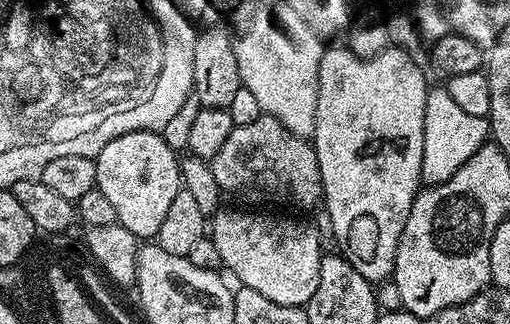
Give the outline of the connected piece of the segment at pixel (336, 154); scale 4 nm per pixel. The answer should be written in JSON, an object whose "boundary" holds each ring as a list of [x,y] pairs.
{"boundary":[[[333,44],[329,46],[328,51],[322,56],[322,64],[318,68],[318,112],[316,113],[316,132],[314,135],[314,145],[316,147],[316,155],[318,156],[318,164],[320,165],[320,175],[322,176],[322,184],[324,185],[324,196],[322,199],[323,209],[330,216],[330,224],[332,225],[331,237],[336,238],[339,253],[343,254],[344,259],[350,264],[354,264],[354,268],[358,268],[358,272],[362,272],[362,276],[366,276],[366,280],[373,284],[384,284],[393,277],[394,271],[396,269],[396,253],[398,252],[398,240],[402,236],[402,228],[406,228],[406,220],[410,216],[410,208],[414,204],[417,194],[420,193],[422,189],[422,179],[420,173],[422,172],[422,124],[426,120],[426,96],[430,89],[430,81],[428,82],[429,75],[426,73],[424,75],[424,70],[415,62],[414,59],[408,55],[409,51],[407,49],[401,48],[396,44],[389,44],[386,49],[382,52],[378,52],[378,56],[373,58],[359,58],[354,56],[354,52],[348,50],[347,45],[344,44]]]}

